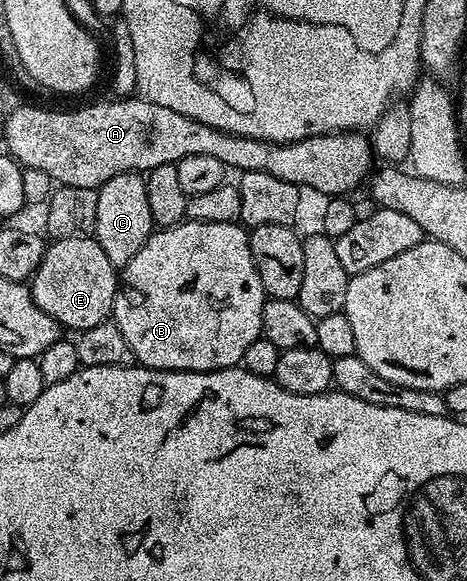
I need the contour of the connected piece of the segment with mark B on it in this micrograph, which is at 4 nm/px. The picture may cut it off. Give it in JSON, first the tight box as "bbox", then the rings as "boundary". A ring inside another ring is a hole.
{"bbox":[111,220,266,372],"boundary":[[[185,220],[173,228],[154,231],[139,250],[139,254],[135,254],[135,258],[131,258],[131,262],[127,262],[124,268],[120,269],[111,319],[119,326],[119,330],[123,330],[123,338],[127,338],[127,346],[131,346],[134,361],[138,365],[160,368],[167,372],[214,372],[220,368],[238,367],[243,354],[247,351],[247,346],[251,346],[251,342],[262,339],[261,323],[266,299],[263,282],[259,282],[259,274],[255,270],[255,262],[251,258],[249,232],[240,223]]]}

